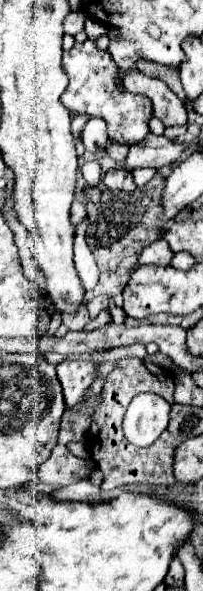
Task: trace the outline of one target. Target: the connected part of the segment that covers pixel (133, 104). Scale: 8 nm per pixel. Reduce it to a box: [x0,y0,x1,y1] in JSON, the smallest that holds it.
[61,39,153,145]

